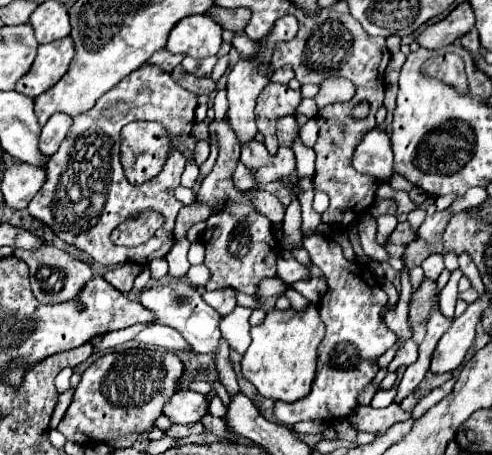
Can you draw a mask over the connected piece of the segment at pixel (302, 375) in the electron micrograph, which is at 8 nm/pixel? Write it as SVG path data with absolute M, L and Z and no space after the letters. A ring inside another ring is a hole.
M310 303L304 311L266 311L266 319L250 329L252 343L242 359L244 377L258 389L260 395L280 399L286 403L302 399L312 385L316 371L316 347L324 337L324 323L316 303Z

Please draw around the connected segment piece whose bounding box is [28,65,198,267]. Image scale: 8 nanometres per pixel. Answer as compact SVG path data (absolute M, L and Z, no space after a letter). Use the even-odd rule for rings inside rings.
M144 65L130 73L114 89L104 93L90 111L74 117L72 131L68 131L68 137L46 165L48 181L30 201L28 213L46 223L62 241L76 245L106 267L126 261L146 267L152 259L166 257L174 247L174 219L182 207L174 197L174 189L180 185L186 157L178 149L172 149L154 179L142 185L130 185L120 165L120 129L132 121L148 119L162 123L172 137L182 137L192 131L196 105L196 95L180 87L158 65ZM145 209L160 211L166 223L140 247L116 247L110 241L112 229Z

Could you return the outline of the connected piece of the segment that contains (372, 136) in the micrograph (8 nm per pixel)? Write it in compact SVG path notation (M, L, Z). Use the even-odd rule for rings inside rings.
M378 127L368 131L362 143L356 147L352 163L356 171L372 175L378 181L390 179L394 173L394 153L388 135L384 131L378 131Z

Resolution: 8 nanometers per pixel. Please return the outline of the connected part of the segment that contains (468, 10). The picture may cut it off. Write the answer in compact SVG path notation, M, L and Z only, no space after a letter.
M464 1L446 19L434 25L428 25L418 37L418 43L420 47L426 47L426 49L442 49L454 43L456 39L464 37L468 31L472 31L474 25L476 25L476 17L474 17L472 5Z

